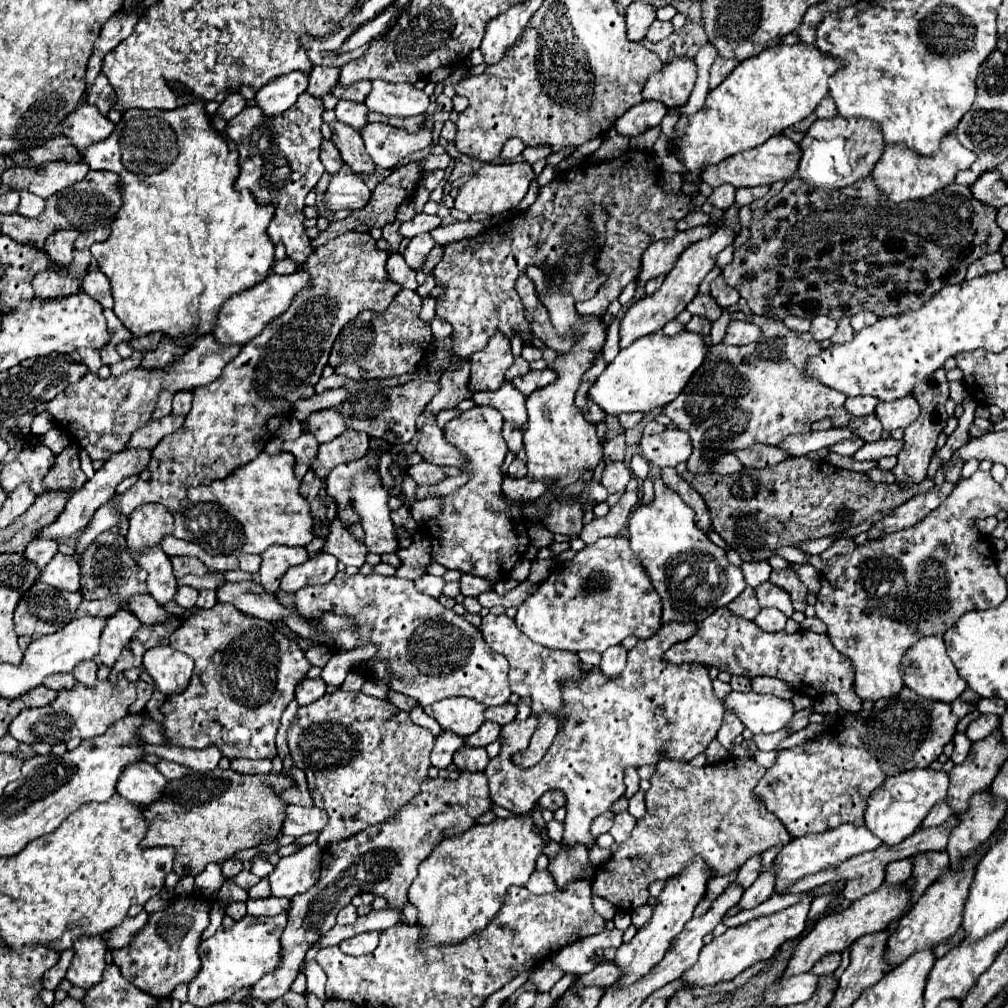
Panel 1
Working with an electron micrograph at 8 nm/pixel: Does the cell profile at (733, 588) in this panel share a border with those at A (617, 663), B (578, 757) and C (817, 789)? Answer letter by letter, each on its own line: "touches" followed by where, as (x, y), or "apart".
A: apart
B: touches (681, 621)
C: apart

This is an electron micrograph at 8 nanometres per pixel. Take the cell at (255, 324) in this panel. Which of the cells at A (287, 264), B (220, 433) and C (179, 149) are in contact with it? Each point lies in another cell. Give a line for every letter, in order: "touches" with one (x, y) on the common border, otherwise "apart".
A: touches (284, 275)
B: touches (287, 309)
C: touches (237, 293)

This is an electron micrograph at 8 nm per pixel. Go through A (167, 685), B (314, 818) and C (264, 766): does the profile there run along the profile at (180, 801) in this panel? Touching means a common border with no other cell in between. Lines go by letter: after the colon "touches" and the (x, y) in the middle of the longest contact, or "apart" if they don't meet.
A: apart
B: touches (284, 818)
C: touches (249, 773)

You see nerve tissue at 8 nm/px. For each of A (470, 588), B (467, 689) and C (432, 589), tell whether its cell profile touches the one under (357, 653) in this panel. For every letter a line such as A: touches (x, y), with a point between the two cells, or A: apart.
A: apart
B: touches (361, 645)
C: apart

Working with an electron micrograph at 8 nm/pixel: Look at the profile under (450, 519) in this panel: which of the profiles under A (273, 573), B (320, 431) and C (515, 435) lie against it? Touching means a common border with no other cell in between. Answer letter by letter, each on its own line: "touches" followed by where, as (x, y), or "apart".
A: apart
B: apart
C: touches (503, 437)

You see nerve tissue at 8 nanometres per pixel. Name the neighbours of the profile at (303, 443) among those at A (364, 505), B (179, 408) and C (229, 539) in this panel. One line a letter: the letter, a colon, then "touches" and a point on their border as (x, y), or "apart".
A: apart
B: apart
C: touches (294, 464)

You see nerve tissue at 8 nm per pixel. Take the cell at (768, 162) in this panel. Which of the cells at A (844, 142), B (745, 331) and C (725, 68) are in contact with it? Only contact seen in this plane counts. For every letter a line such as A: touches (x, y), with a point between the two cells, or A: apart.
A: touches (799, 159)
B: apart
C: apart

